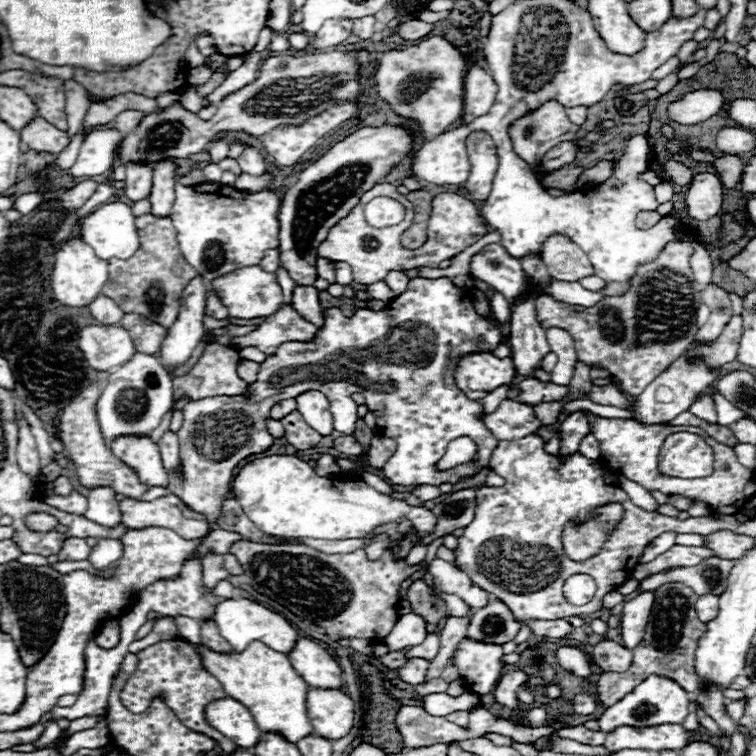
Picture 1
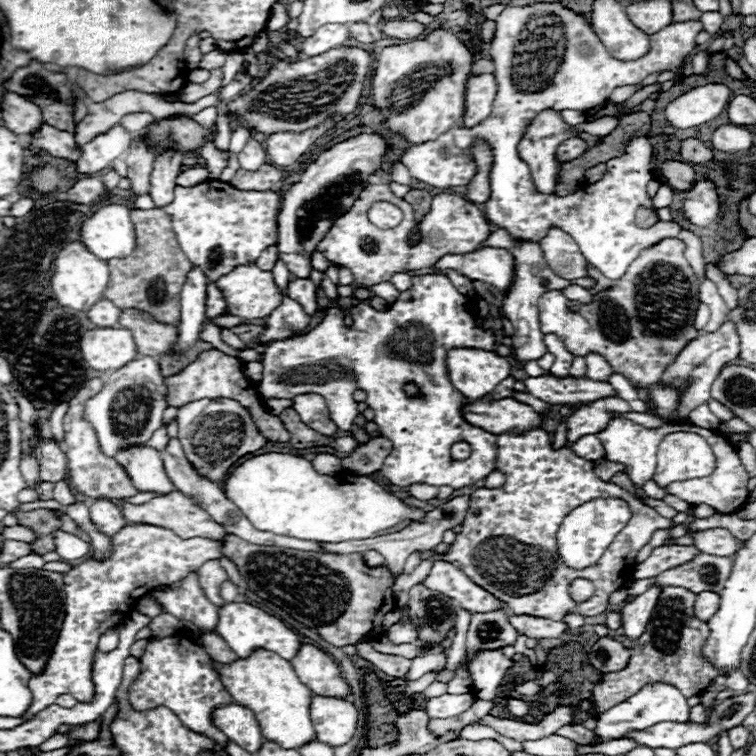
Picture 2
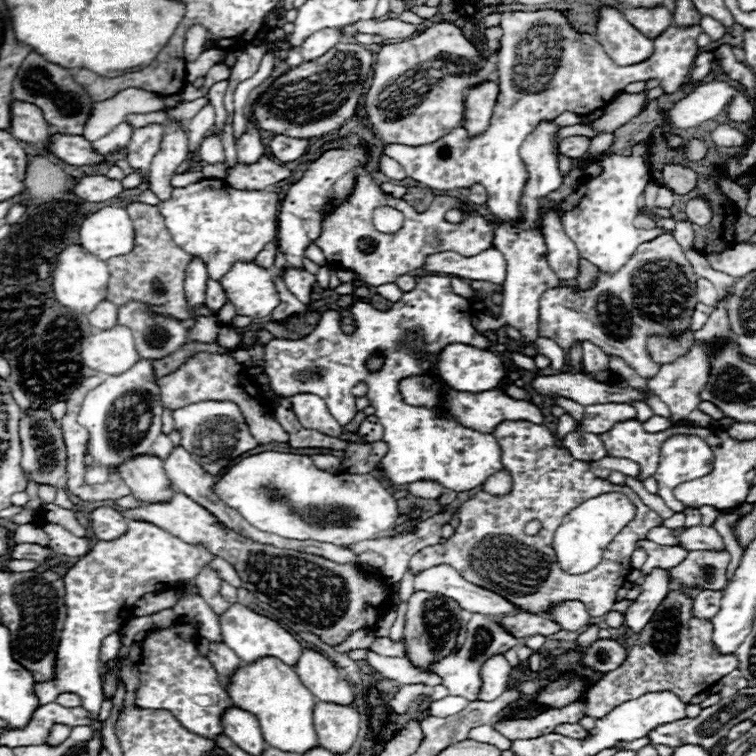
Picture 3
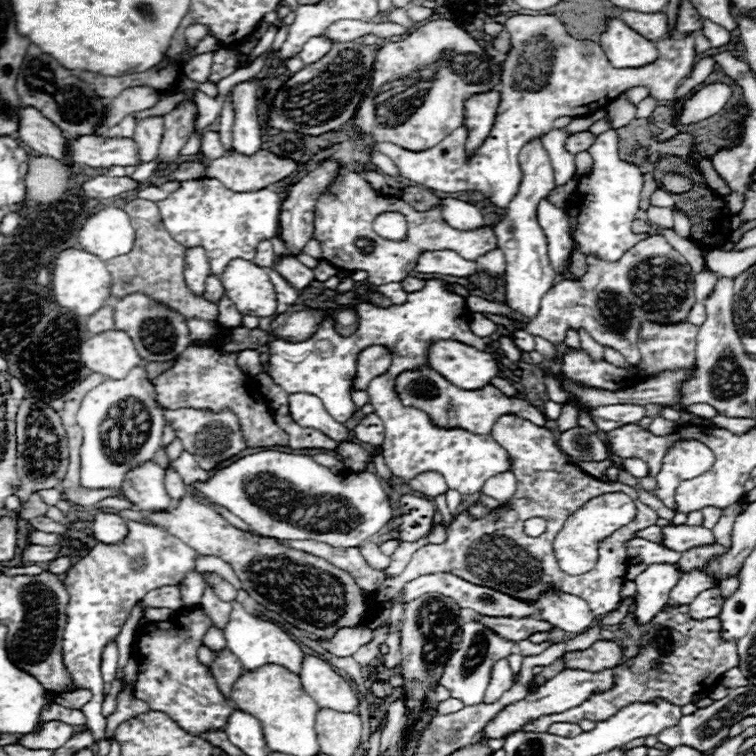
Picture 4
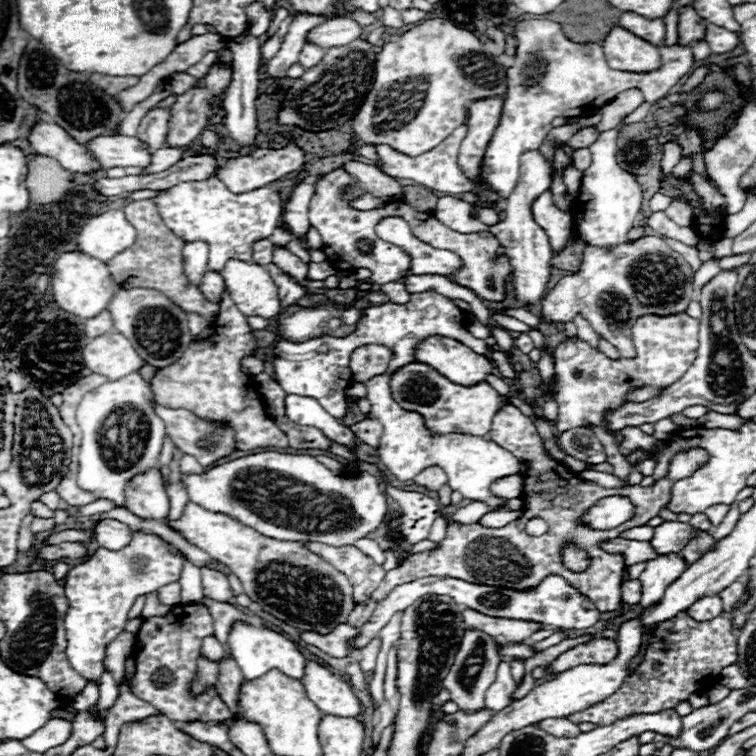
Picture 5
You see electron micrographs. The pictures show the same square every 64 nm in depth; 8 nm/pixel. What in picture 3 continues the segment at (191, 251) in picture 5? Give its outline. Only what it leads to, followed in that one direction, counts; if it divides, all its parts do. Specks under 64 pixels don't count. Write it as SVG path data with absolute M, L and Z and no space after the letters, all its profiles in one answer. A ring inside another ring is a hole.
M192 258L186 270L186 282L184 282L184 294L190 308L196 310L200 304L204 304L206 282L208 282L208 274L206 274L204 262L200 258Z

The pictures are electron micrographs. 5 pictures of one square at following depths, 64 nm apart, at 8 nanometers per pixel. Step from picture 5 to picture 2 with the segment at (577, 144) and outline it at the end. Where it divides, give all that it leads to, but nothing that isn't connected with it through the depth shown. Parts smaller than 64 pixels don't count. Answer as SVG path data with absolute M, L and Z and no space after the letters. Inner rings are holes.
M570 138L570 140L566 140L566 142L562 142L562 144L558 146L558 150L556 150L556 160L558 160L560 164L564 164L564 162L570 162L570 160L578 158L578 156L584 154L584 152L586 152L586 142L580 140L580 138Z

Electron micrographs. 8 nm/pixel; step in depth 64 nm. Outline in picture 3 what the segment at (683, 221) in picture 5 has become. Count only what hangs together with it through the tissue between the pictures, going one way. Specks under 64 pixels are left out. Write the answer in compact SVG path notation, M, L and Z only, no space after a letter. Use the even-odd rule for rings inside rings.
M676 222L674 238L678 238L682 248L694 248L694 230L692 230L692 224L690 222Z

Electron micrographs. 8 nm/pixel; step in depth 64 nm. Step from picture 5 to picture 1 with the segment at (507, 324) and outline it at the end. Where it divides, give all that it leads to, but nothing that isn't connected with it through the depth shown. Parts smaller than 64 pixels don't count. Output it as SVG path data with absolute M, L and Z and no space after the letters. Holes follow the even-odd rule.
M672 240L662 250L660 258L638 268L638 274L630 280L632 286L624 296L606 296L606 302L598 302L598 306L592 306L590 310L564 302L560 304L550 296L542 296L536 300L536 318L542 328L558 326L568 330L574 338L578 362L608 370L610 376L618 380L618 390L622 394L638 396L694 342L702 286L694 280L690 266L692 254L694 248L690 242Z

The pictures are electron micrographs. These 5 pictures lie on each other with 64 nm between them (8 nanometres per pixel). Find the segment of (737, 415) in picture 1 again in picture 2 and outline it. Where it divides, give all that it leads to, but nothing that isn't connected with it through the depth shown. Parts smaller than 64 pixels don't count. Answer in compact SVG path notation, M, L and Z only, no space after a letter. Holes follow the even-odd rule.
M710 400L708 402L710 404L710 410L714 412L714 416L720 420L720 422L728 422L728 420L732 420L736 414L730 410L730 408L726 408L722 402L718 402L718 400Z

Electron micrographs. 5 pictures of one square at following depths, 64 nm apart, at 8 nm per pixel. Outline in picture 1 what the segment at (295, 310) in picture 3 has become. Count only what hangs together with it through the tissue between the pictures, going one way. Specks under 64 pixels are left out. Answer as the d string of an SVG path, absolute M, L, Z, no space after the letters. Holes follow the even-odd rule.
M282 306L276 314L266 318L254 332L238 336L232 340L232 346L246 348L258 346L266 356L272 356L284 342L310 342L316 336L316 328L310 326L304 318L292 310L292 306Z

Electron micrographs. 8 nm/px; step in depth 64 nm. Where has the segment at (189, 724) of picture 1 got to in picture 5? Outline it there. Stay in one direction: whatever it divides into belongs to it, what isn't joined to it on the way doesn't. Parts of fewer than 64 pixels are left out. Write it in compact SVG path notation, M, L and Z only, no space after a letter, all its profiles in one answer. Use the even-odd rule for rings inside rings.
M178 604L170 610L170 614L162 618L144 620L136 634L134 646L134 696L150 702L174 722L226 722L232 714L216 690L204 690L200 696L192 696L190 692L190 682L196 674L196 650L200 650L202 640L210 634L214 634L212 618L202 604Z

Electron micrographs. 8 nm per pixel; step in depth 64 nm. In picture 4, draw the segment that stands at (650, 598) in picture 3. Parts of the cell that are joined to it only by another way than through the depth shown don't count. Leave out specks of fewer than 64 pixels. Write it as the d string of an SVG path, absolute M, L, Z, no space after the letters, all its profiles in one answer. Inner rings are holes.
M648 566L634 582L638 588L634 620L636 624L648 624L658 610L668 602L668 594L672 586L678 582L680 574L676 566Z

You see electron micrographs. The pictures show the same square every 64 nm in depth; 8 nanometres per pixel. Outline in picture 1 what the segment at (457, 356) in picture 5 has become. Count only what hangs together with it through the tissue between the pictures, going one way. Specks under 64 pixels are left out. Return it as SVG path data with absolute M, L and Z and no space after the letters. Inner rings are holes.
M470 354L460 360L456 384L470 400L482 400L492 390L514 382L512 358L496 358L494 354Z

